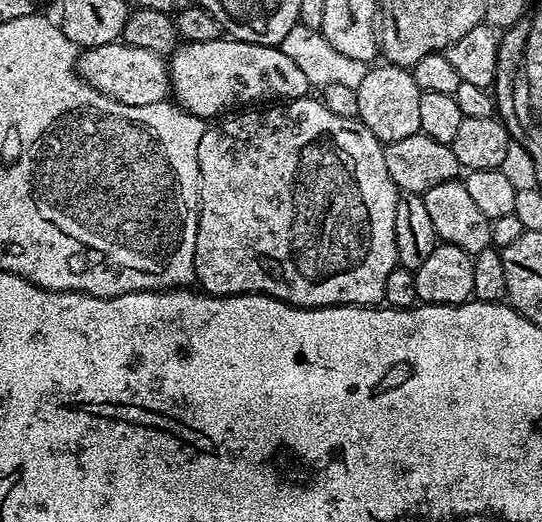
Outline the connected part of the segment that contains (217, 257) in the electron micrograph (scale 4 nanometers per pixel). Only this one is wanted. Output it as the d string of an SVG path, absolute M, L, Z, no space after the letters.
M315 96L299 97L296 101L285 101L283 103L272 103L267 107L248 107L243 111L224 115L215 123L209 124L201 132L198 143L198 175L200 176L200 218L198 219L198 235L194 243L194 271L196 281L203 292L213 297L229 297L239 293L261 293L267 297L273 297L279 301L285 301L287 305L296 305L300 309L317 309L318 307L330 307L331 305L370 305L379 306L384 299L386 291L386 278L390 271L398 268L396 259L396 240L394 239L394 211L398 207L398 199L401 194L396 188L394 179L390 179L390 171L386 171L386 159L384 158L384 145L377 137L365 127L355 116L343 117L332 109L327 109L320 101L315 101Z

